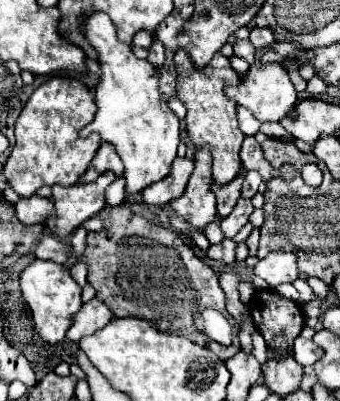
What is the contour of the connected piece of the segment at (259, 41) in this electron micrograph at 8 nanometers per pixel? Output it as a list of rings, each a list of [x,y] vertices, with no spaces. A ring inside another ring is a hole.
[[[256,26],[252,32],[250,32],[250,42],[260,48],[260,46],[270,46],[274,42],[274,34],[270,28],[260,28]]]

